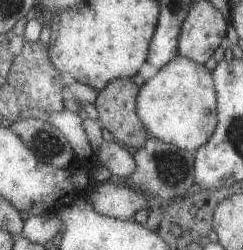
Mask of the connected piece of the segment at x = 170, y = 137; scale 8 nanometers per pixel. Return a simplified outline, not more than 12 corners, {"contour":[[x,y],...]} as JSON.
{"contour":[[177,54],[139,87],[148,136],[194,151],[215,129],[211,72]]}

